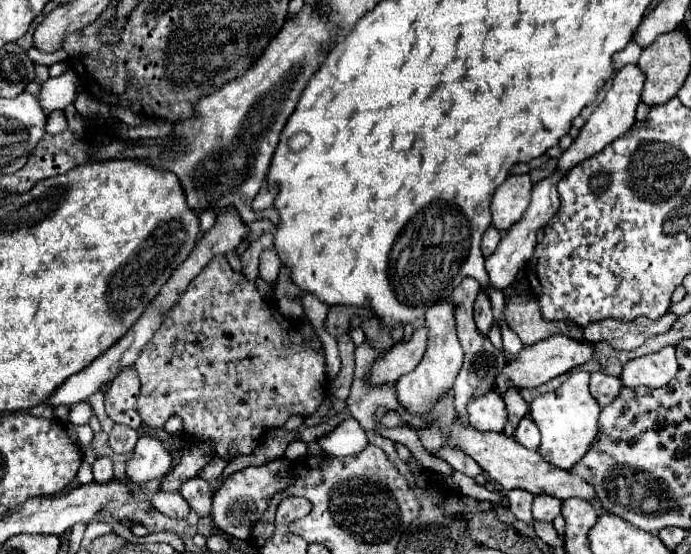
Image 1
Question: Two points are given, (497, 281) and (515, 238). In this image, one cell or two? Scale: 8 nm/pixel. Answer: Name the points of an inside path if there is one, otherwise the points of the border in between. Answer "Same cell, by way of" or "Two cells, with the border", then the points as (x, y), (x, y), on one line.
Same cell, by way of (496, 273)

